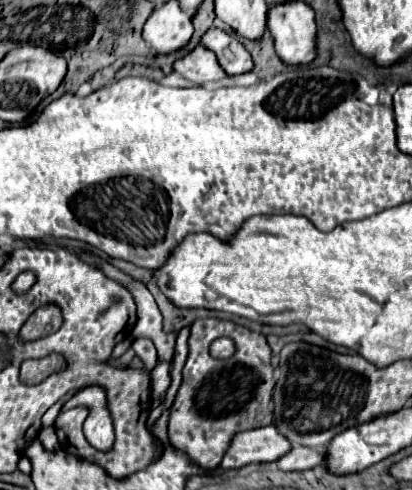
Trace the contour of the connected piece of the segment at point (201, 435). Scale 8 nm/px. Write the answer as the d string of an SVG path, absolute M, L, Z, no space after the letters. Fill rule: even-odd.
M197 319L191 325L189 355L183 367L183 381L175 395L175 405L169 413L169 443L175 449L183 451L201 469L217 469L235 433L271 423L269 401L275 387L275 379L269 359L271 347L267 345L265 335L225 319ZM217 337L231 337L235 341L237 353L231 359L219 361L209 355L209 345ZM199 409L209 409L211 420L207 420L207 415L199 415Z

